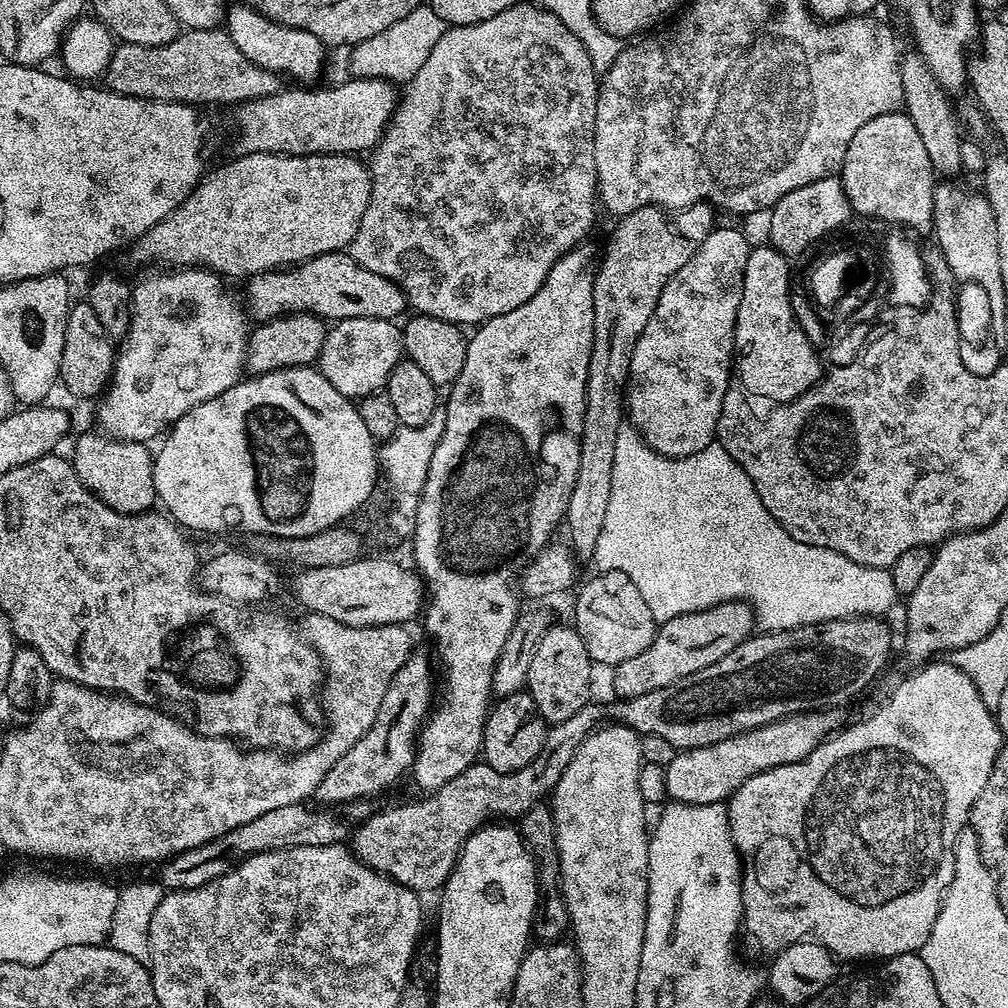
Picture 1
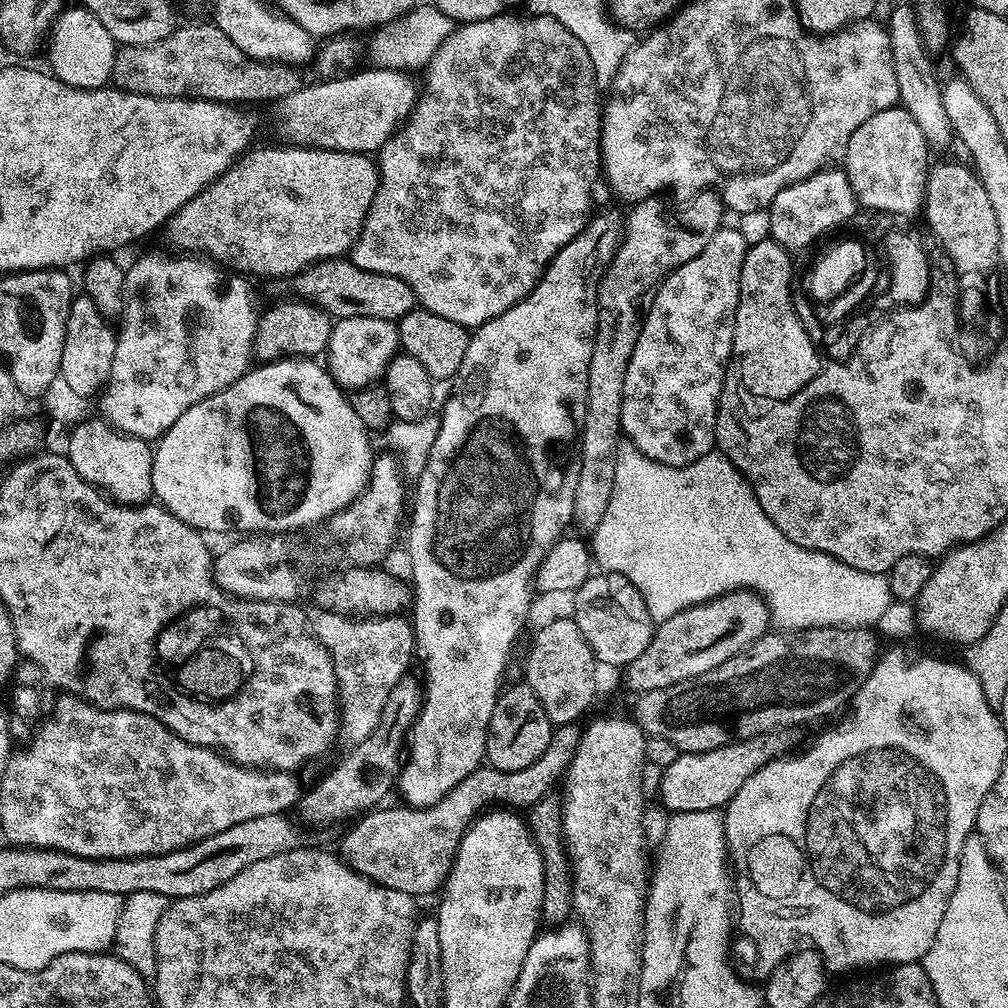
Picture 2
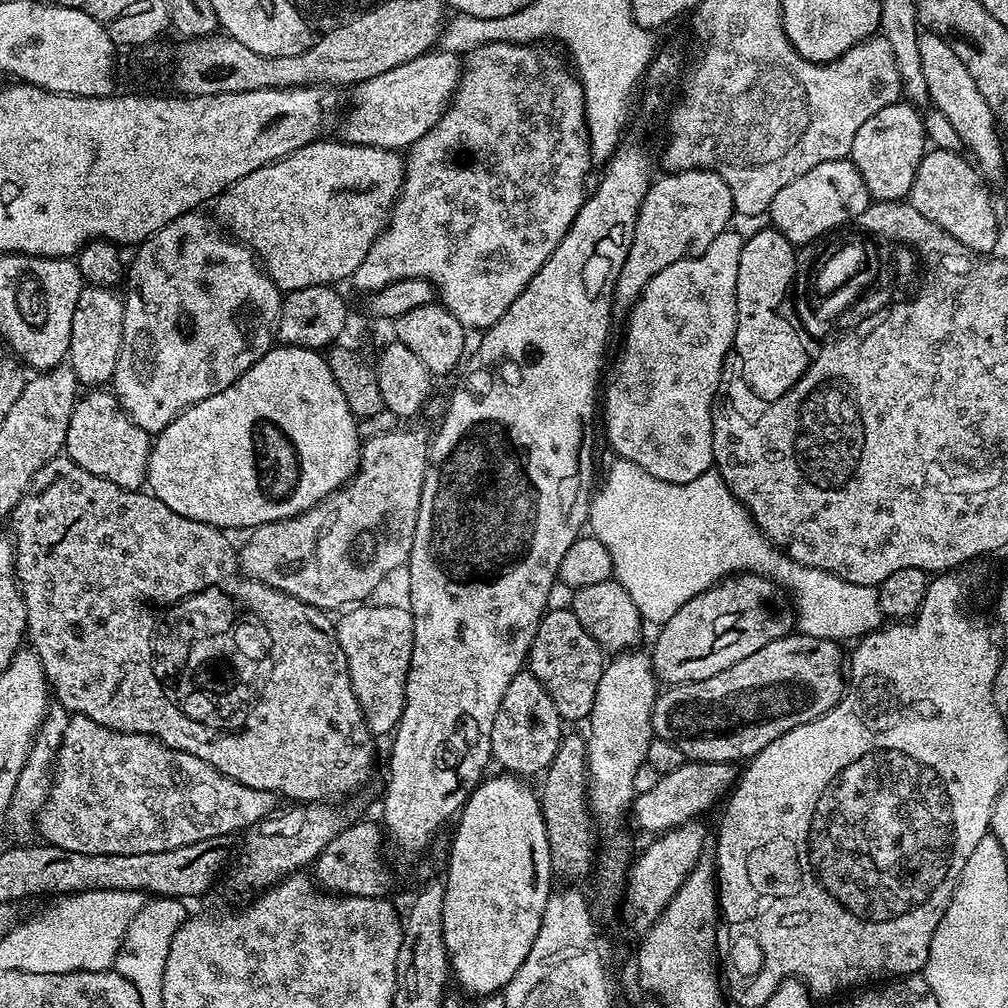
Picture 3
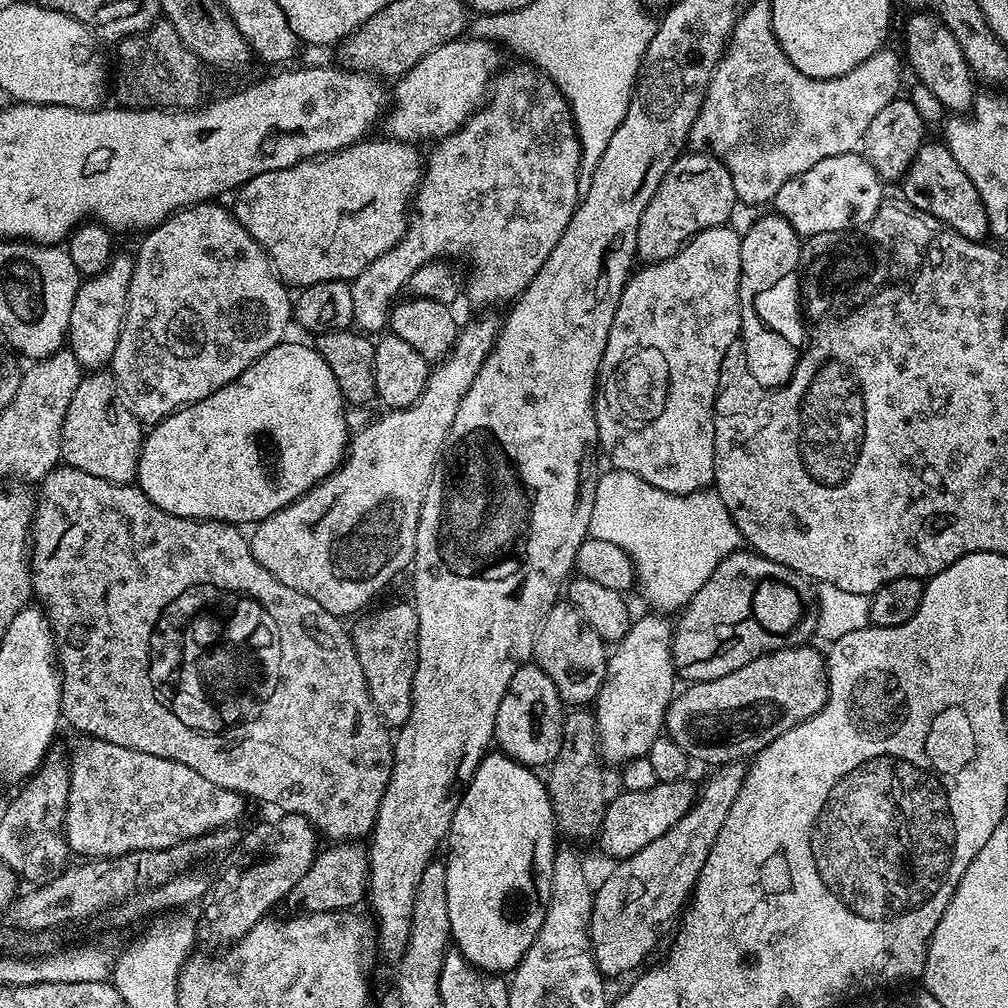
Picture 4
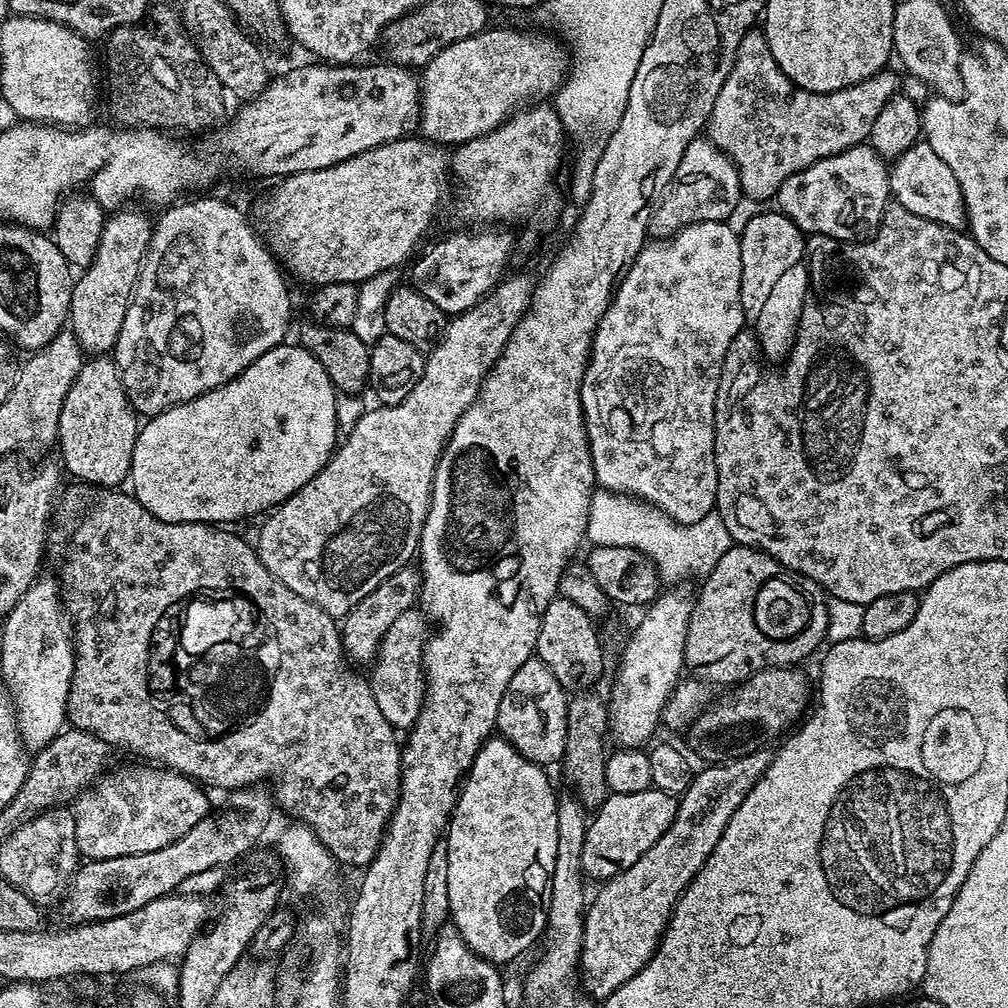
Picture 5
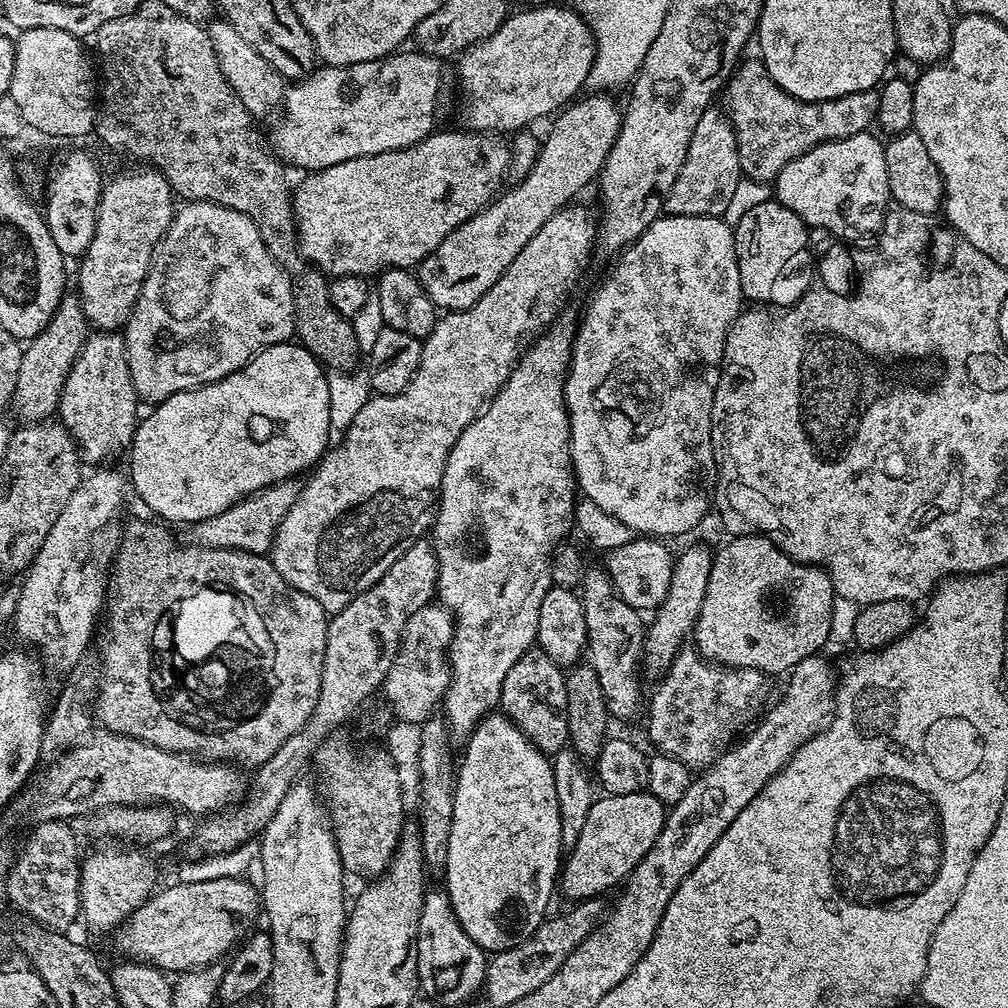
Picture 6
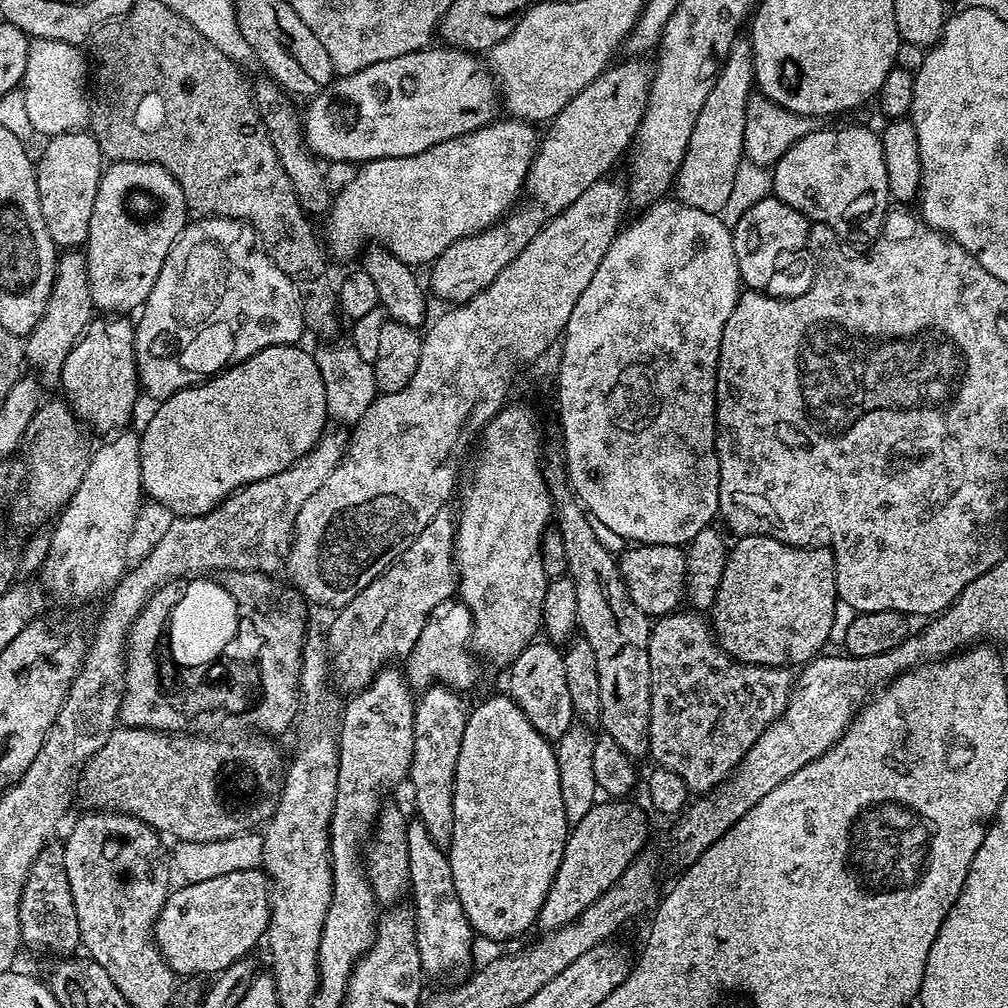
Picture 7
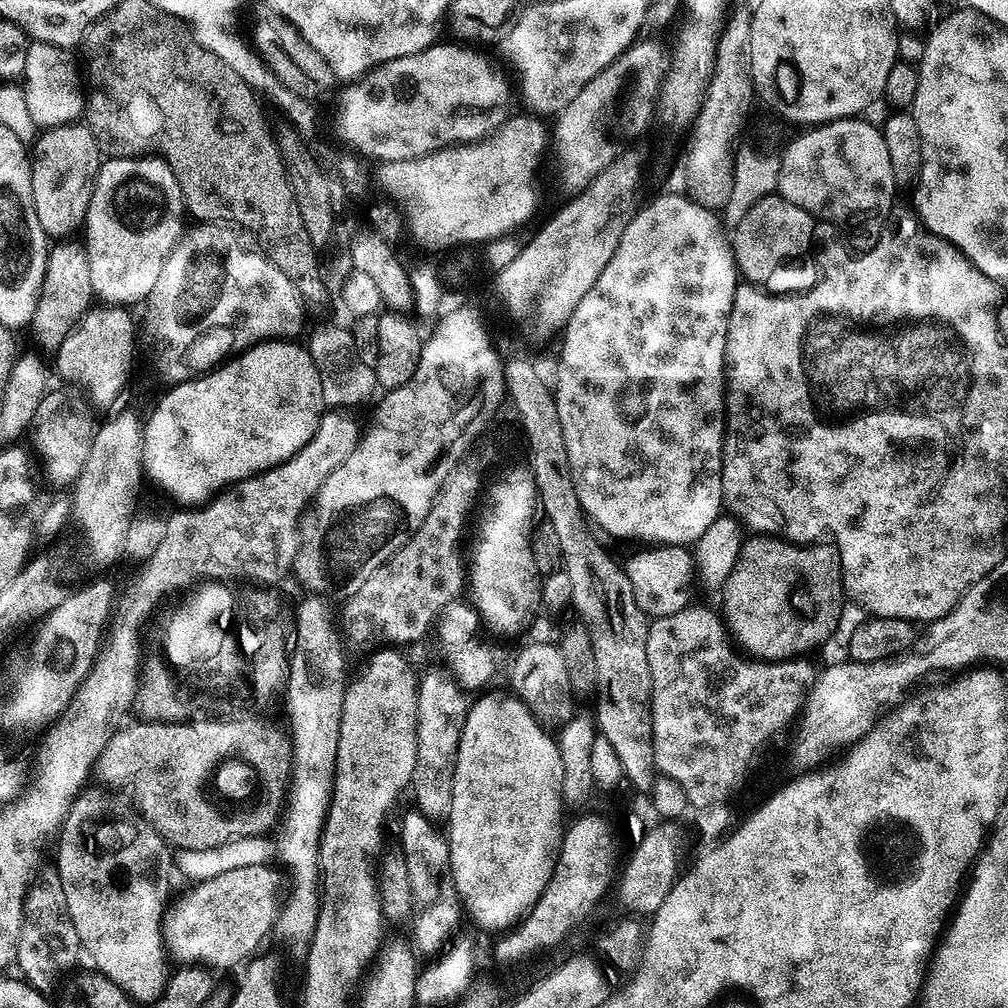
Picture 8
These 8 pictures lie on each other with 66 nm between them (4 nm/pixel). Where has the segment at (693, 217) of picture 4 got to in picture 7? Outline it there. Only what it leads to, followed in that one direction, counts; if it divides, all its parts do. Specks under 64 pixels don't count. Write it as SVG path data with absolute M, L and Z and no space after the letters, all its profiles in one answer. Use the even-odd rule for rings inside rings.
M737 38L727 47L728 57L725 60L723 57L716 81L712 84L710 94L706 94L702 114L698 114L698 122L694 122L694 134L690 134L680 173L674 181L674 196L680 203L717 214L730 198L734 174L738 174L738 166L744 156L746 106L756 78L751 43L747 39Z

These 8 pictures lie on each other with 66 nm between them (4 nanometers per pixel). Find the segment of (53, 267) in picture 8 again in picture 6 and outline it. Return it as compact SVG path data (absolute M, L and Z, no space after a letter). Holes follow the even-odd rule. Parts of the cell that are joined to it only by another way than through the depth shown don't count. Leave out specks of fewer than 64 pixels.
M66 294L60 299L58 310L54 310L48 325L33 340L27 341L20 353L16 393L10 401L11 407L16 407L20 422L37 424L40 420L49 419L59 409L62 386L89 335L90 325L80 305L79 295Z

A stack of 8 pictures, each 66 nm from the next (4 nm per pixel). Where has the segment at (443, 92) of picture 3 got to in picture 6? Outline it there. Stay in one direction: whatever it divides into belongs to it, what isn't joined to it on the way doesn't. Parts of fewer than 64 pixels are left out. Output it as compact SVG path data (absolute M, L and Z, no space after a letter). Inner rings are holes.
M548 4L545 8L528 8L525 12L513 11L490 38L479 40L459 53L455 61L456 80L460 83L460 120L465 129L481 134L515 134L543 116L559 113L577 99L582 90L580 87L584 88L588 83L595 62L596 37L580 13L568 8Z

